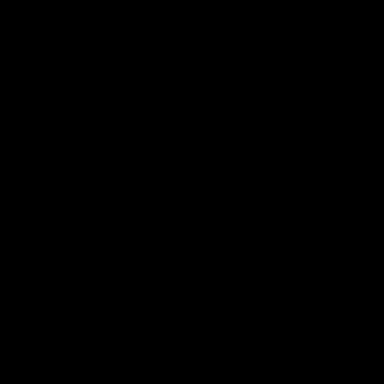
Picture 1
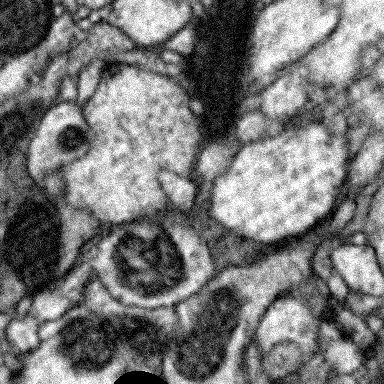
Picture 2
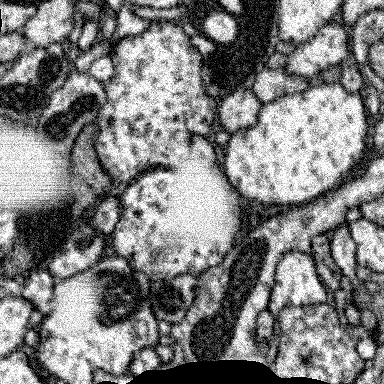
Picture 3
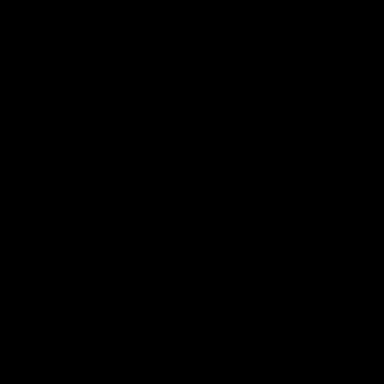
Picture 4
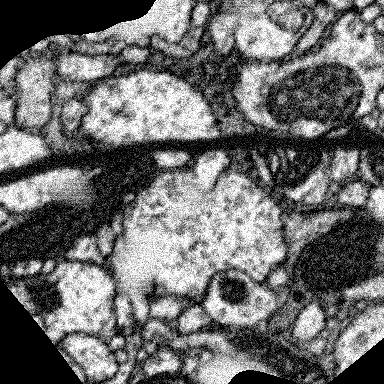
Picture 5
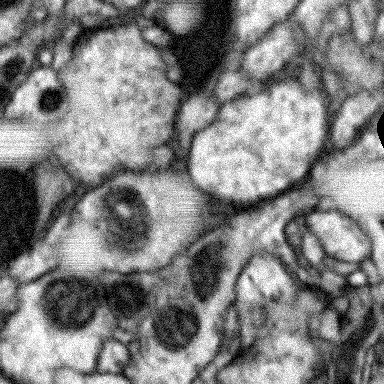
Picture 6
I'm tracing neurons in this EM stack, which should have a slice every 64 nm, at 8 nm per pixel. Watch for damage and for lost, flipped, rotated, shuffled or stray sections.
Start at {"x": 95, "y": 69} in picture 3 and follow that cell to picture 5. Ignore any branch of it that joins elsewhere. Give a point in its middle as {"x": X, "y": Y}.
{"x": 169, "y": 307}

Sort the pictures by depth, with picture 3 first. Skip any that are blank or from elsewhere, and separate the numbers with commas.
3, 6, 2, 5

